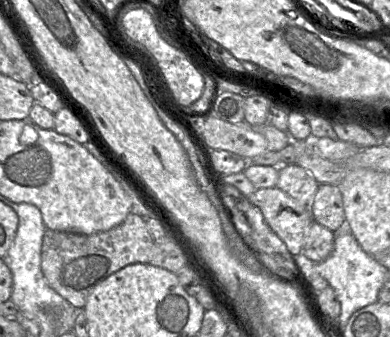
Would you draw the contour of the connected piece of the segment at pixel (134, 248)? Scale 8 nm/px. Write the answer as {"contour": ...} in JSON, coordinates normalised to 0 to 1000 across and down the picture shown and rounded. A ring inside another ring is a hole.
{"contour":[[[338,629],[297,674],[238,694],[118,680],[105,736],[105,801],[136,861],[210,920],[236,861],[277,819],[333,783],[382,780],[392,727],[374,653]]]}

